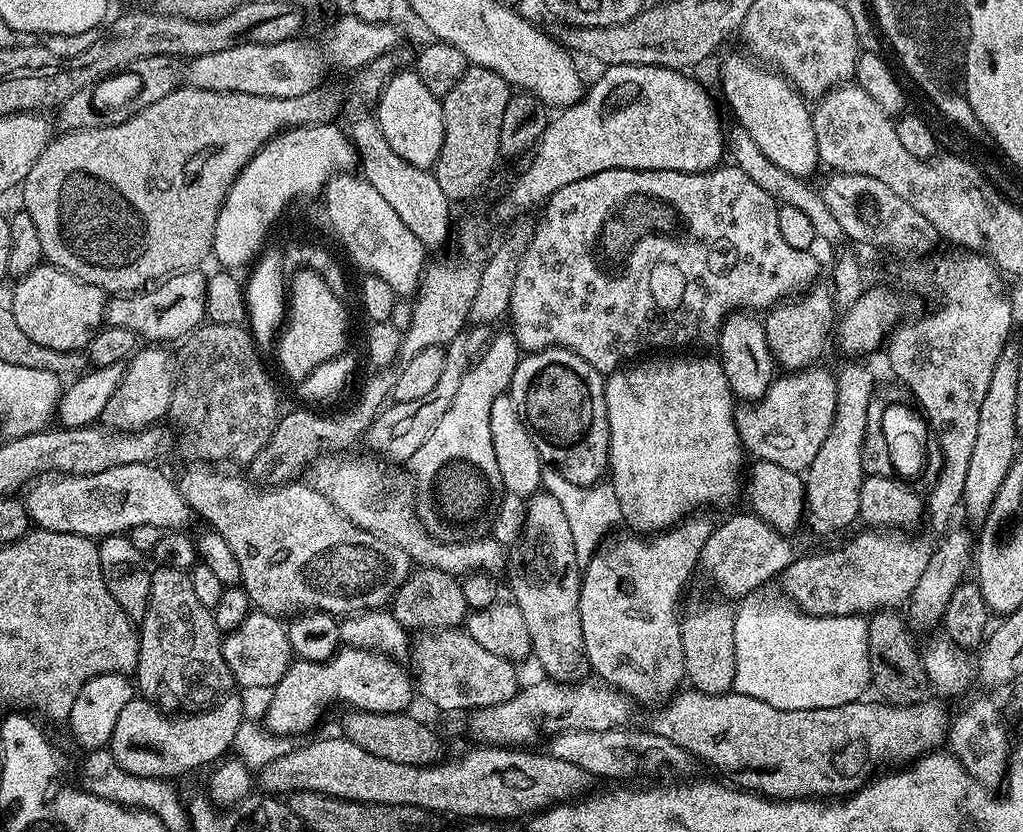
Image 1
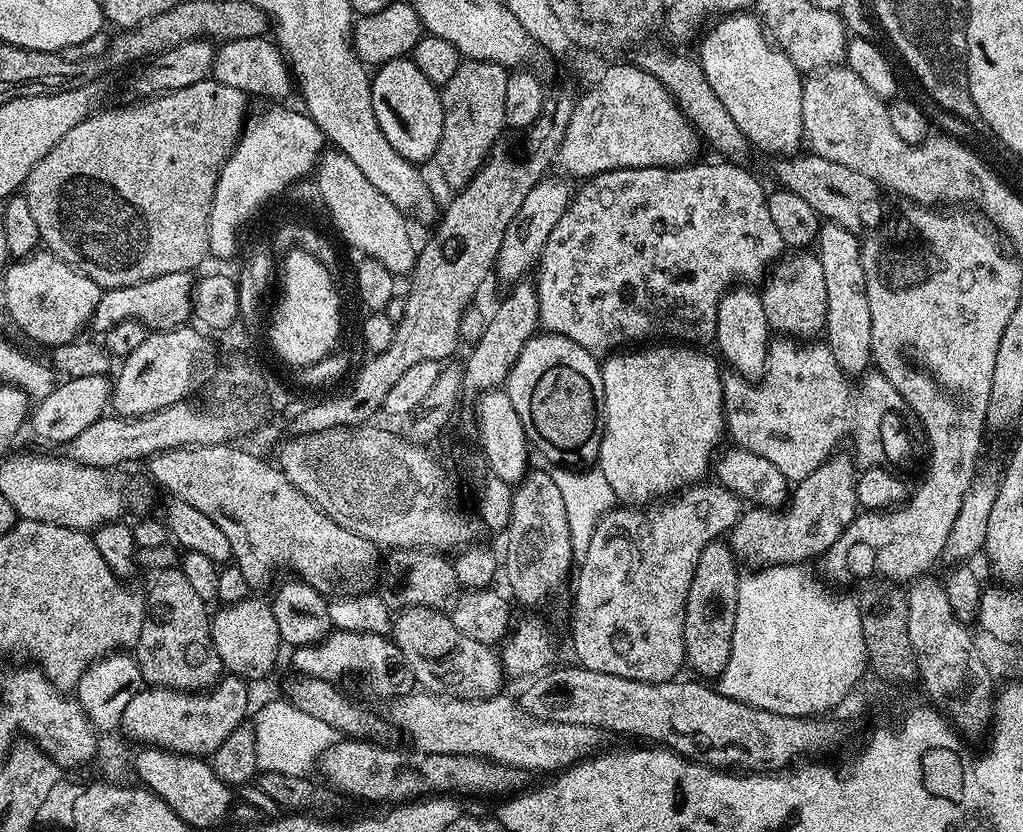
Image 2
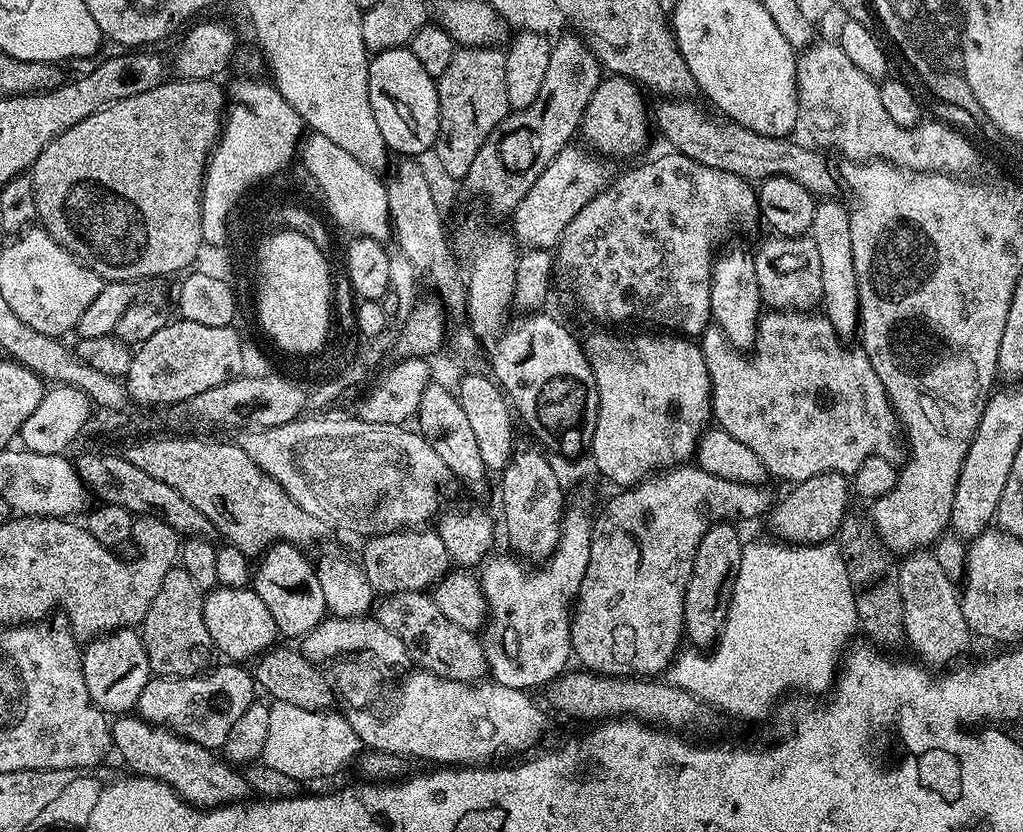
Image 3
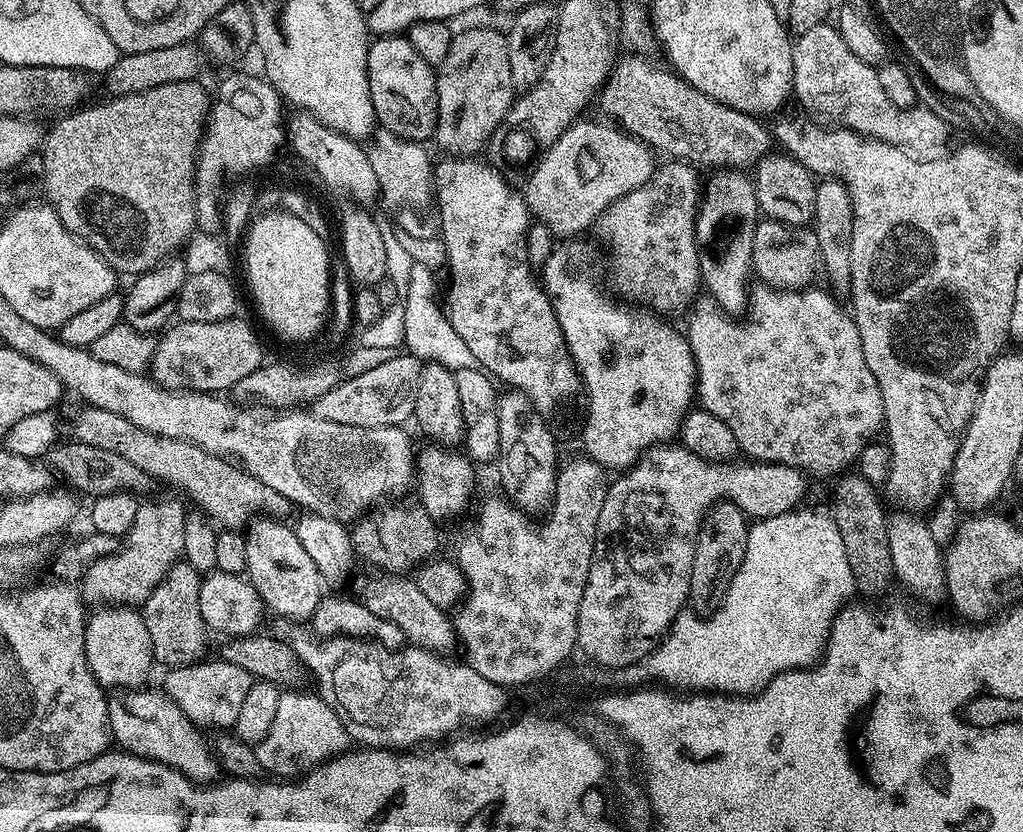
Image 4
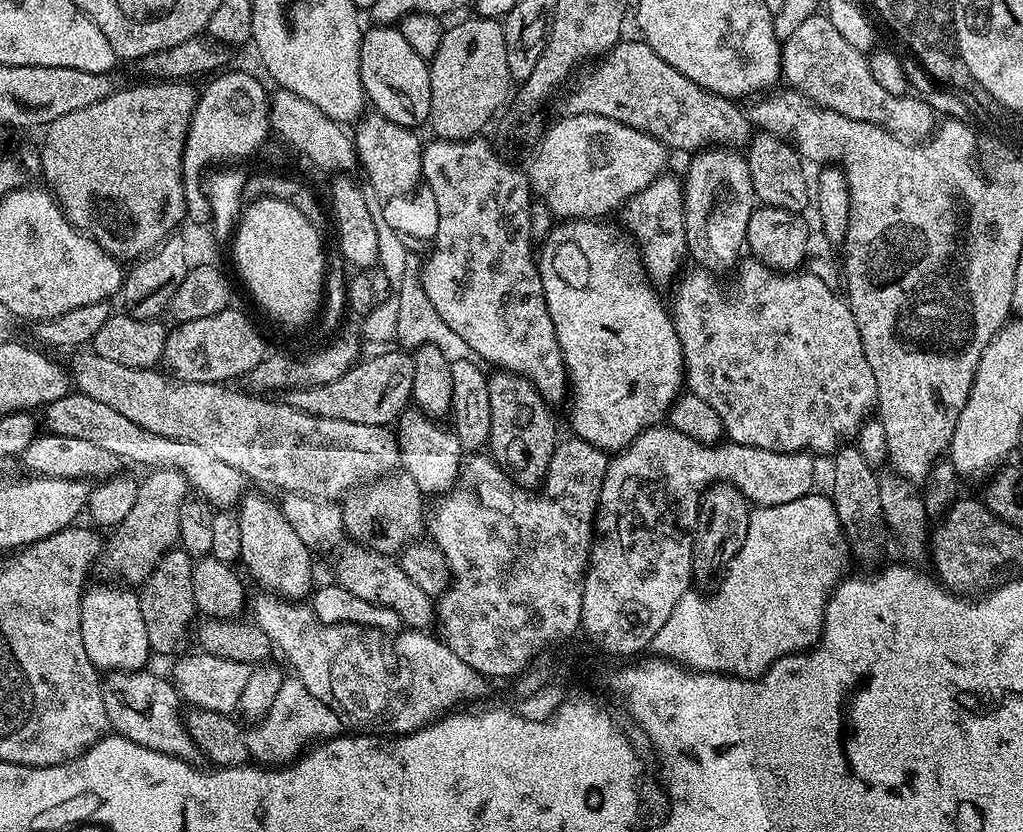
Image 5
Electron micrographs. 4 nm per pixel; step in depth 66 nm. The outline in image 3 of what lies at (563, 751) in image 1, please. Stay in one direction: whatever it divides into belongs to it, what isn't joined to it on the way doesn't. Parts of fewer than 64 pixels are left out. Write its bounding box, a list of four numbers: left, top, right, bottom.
[353,671,544,766]

